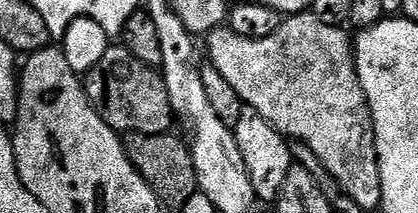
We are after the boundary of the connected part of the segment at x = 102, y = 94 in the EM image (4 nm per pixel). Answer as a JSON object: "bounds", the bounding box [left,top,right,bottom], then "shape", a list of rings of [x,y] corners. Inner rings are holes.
{"bounds":[86,46,176,135],"shape":[[[110,46],[102,62],[98,62],[98,66],[94,66],[94,70],[87,73],[86,91],[100,117],[115,132],[125,135],[169,133],[174,122],[176,123],[163,75],[134,57],[129,48]]]}

